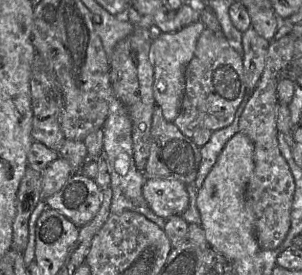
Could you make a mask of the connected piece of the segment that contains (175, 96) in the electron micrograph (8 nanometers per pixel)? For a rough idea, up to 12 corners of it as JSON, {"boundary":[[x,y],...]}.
{"boundary":[[205,25],[160,33],[150,50],[153,96],[168,122],[179,114],[185,70]]}

